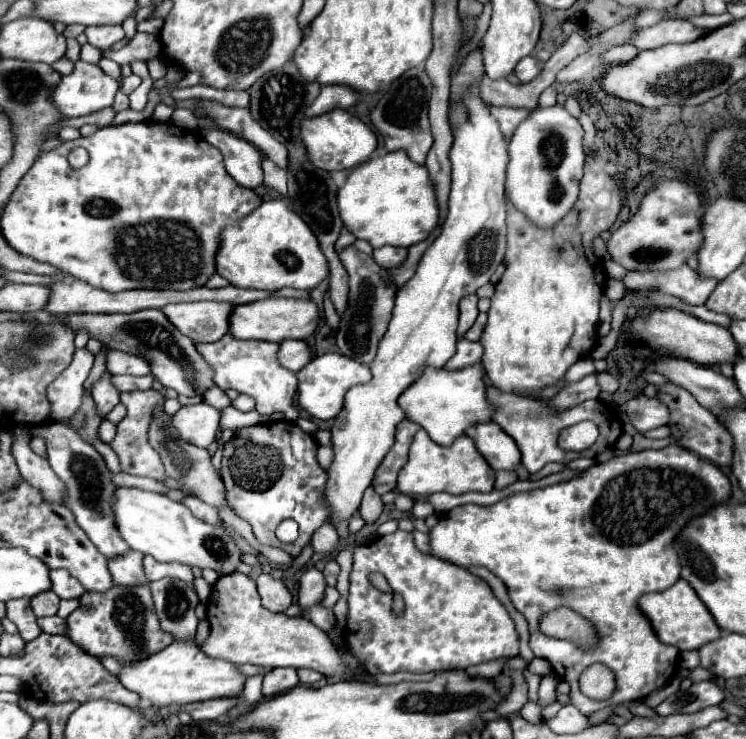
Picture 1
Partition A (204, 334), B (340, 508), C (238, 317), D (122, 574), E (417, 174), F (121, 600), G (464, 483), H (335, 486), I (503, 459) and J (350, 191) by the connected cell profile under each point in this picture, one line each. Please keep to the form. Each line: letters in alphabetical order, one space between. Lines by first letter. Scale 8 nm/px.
A
B H
C
D
E J
F
G
I

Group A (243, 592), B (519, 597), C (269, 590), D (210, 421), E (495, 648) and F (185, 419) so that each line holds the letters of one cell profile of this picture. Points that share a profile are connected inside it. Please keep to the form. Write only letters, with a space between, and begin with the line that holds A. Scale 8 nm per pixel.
A
B
C
D F
E

